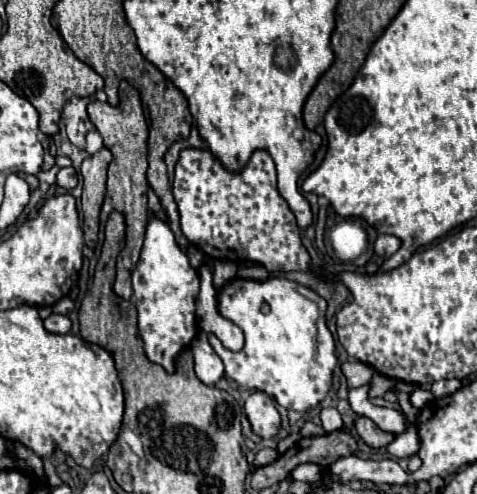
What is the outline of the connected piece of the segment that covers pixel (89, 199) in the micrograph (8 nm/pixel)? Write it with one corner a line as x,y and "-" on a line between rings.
104,147
96,155
90,155
82,163
82,215
84,215
84,237
88,245
94,245
98,239
98,215
106,193
106,169
112,161
112,153

